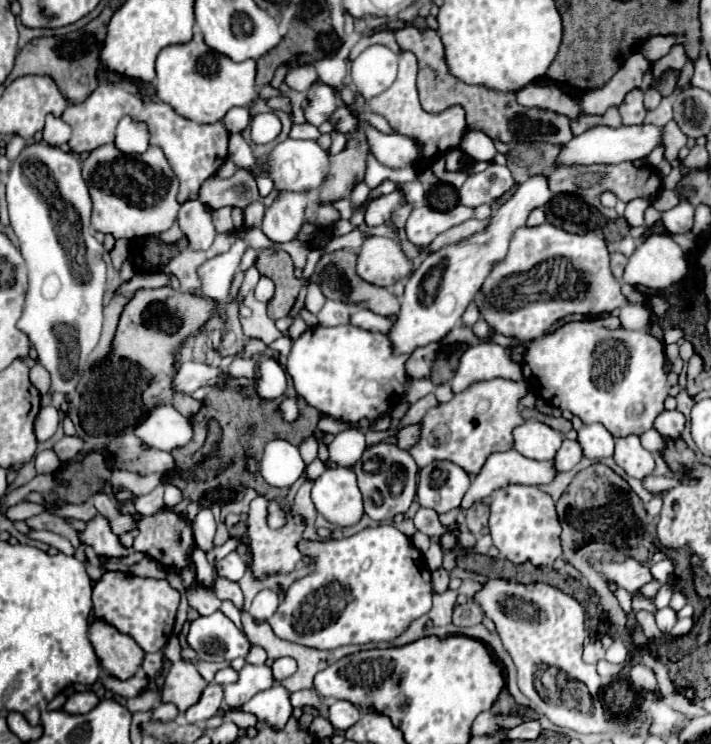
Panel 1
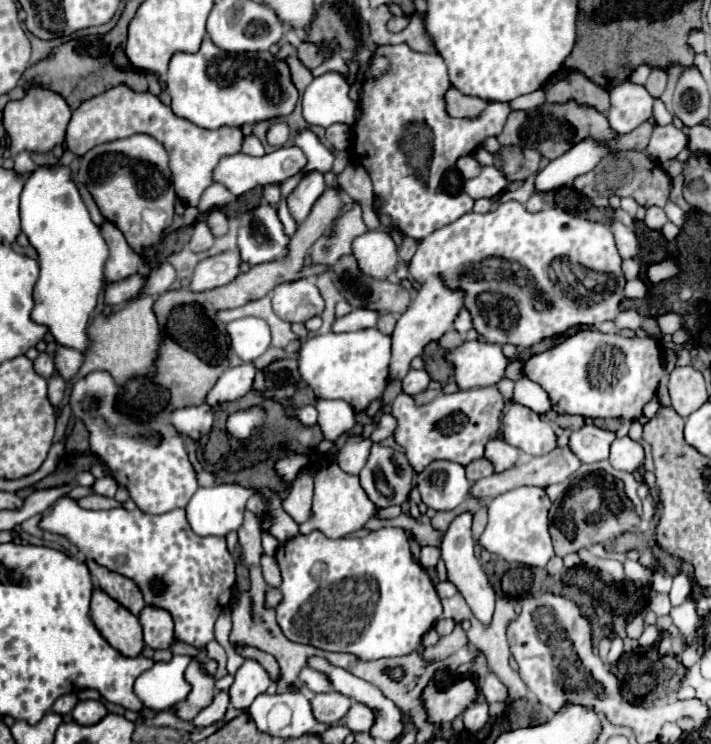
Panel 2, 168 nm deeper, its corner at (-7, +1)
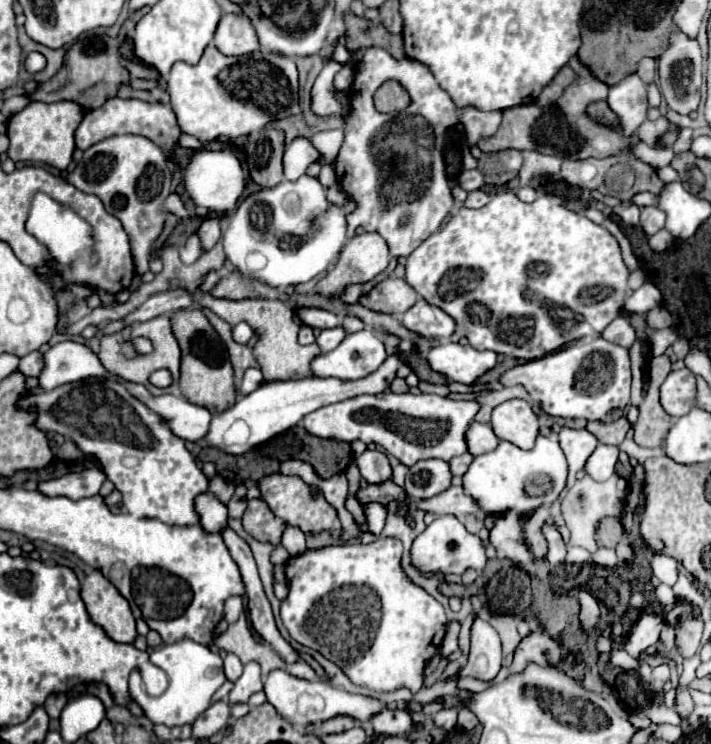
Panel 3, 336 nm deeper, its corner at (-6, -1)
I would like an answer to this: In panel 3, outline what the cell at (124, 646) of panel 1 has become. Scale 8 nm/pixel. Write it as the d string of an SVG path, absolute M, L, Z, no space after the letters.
M93 570L85 576L81 598L87 606L91 620L101 626L107 636L111 636L111 640L121 644L135 642L137 630L129 602L107 578L103 578L99 570Z

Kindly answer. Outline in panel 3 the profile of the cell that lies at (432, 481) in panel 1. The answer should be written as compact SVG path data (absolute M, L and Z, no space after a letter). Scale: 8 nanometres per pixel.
M421 460L413 468L409 468L409 474L405 478L405 490L415 500L429 500L431 496L437 496L439 492L451 488L451 480L453 474L447 462Z

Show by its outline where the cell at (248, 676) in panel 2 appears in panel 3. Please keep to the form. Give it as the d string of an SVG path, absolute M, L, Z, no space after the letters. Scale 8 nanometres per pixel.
M255 662L245 664L245 670L241 674L241 678L235 682L233 690L229 692L229 702L231 704L241 704L241 702L249 702L249 698L255 692L263 690L263 680L261 680L261 668Z

